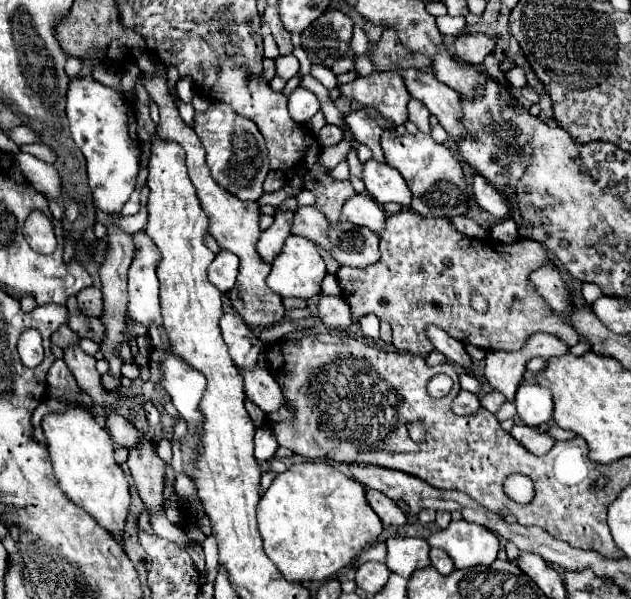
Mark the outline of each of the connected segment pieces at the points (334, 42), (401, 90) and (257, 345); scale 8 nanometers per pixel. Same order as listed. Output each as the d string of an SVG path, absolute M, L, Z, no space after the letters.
M327 10L301 36L303 48L311 64L333 68L333 64L349 52L353 22L337 10Z
M397 70L357 76L351 84L341 84L339 90L351 100L355 98L361 106L373 106L381 116L395 124L407 122L407 104L411 94L407 92L405 80Z
M227 312L221 318L223 340L229 346L229 354L237 368L249 370L257 364L259 354L263 352L261 340L253 334L253 330L241 320L239 314Z

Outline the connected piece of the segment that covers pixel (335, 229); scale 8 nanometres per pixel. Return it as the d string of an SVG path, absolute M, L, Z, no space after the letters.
M303 206L297 208L295 218L293 218L293 228L291 232L295 236L305 236L309 240L313 240L317 246L325 248L327 252L331 252L331 256L341 264L341 266L353 266L353 268L365 268L369 264L375 264L379 260L379 238L373 230L369 228L361 228L355 226L351 222L337 222L331 224L319 210L315 210L313 206Z

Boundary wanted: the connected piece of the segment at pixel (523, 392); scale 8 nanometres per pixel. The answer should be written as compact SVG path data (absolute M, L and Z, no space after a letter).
M521 384L515 396L517 414L527 426L541 426L551 420L553 398L551 392L539 384Z

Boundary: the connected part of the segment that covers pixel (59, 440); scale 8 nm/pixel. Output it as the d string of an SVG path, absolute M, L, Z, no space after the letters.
M67 406L63 414L49 414L43 420L43 430L49 444L53 472L61 492L81 510L97 520L117 538L125 536L131 494L123 468L113 458L113 442L109 432L99 426L93 416L77 406Z

